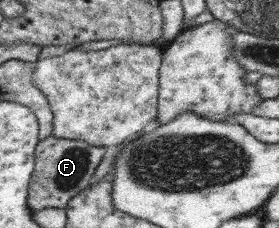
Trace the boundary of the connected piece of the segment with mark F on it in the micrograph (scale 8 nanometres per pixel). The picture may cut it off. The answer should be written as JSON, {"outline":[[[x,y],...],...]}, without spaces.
{"outline":[[[52,134],[39,141],[34,150],[34,168],[30,174],[26,188],[26,204],[32,211],[44,208],[60,208],[67,206],[68,200],[80,190],[84,190],[94,174],[104,151],[108,148],[90,146],[81,139],[65,139]]]}

